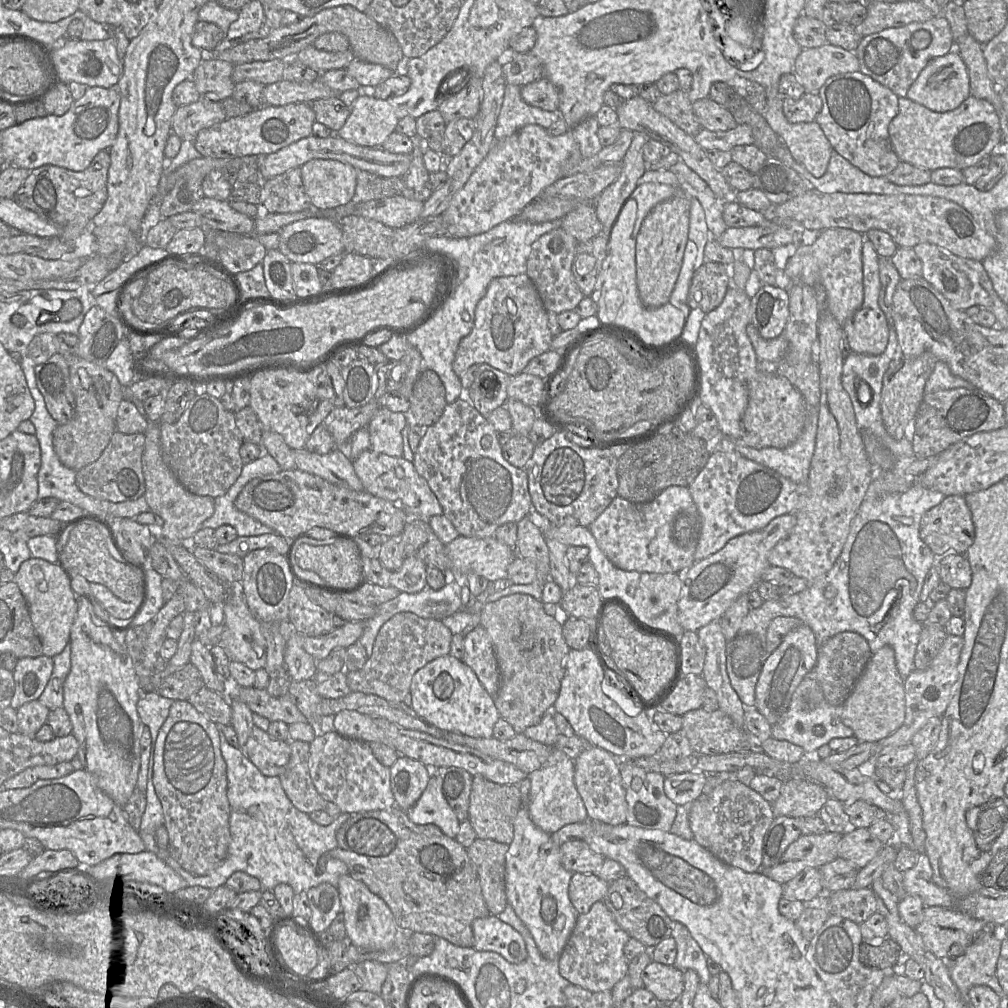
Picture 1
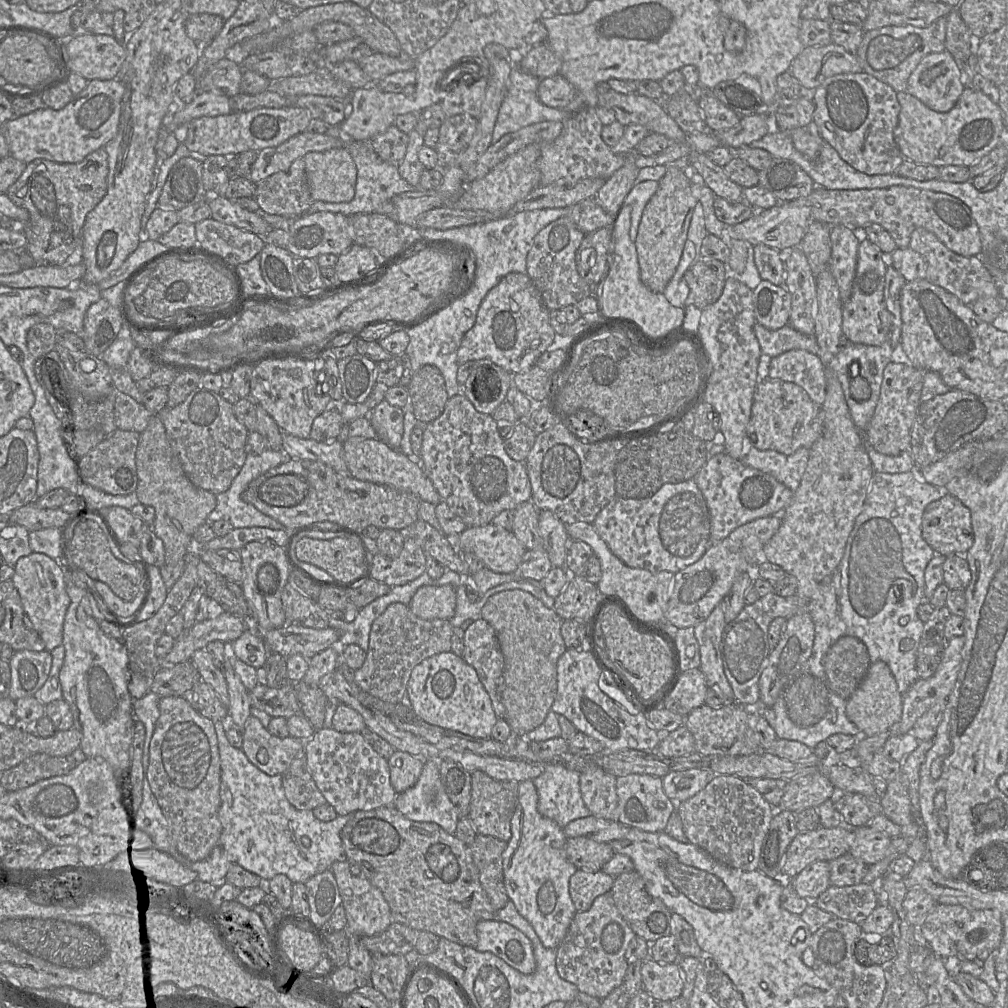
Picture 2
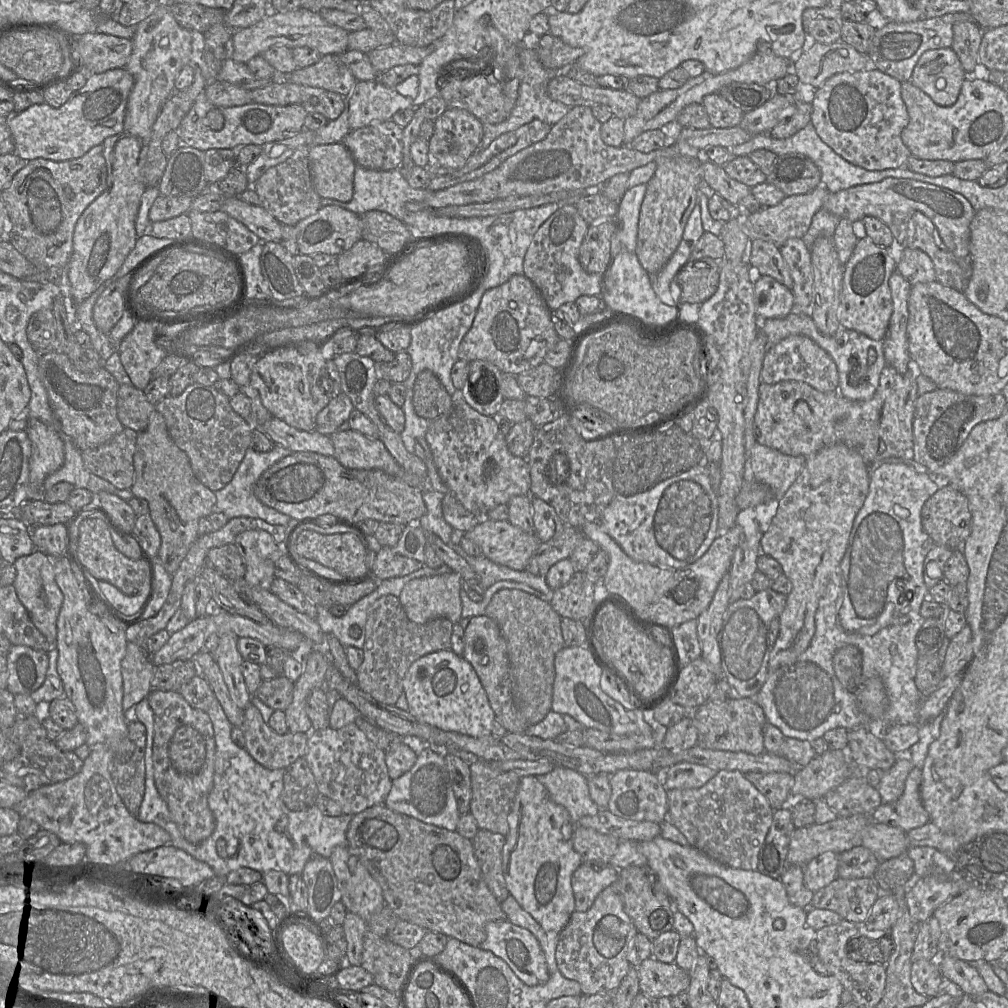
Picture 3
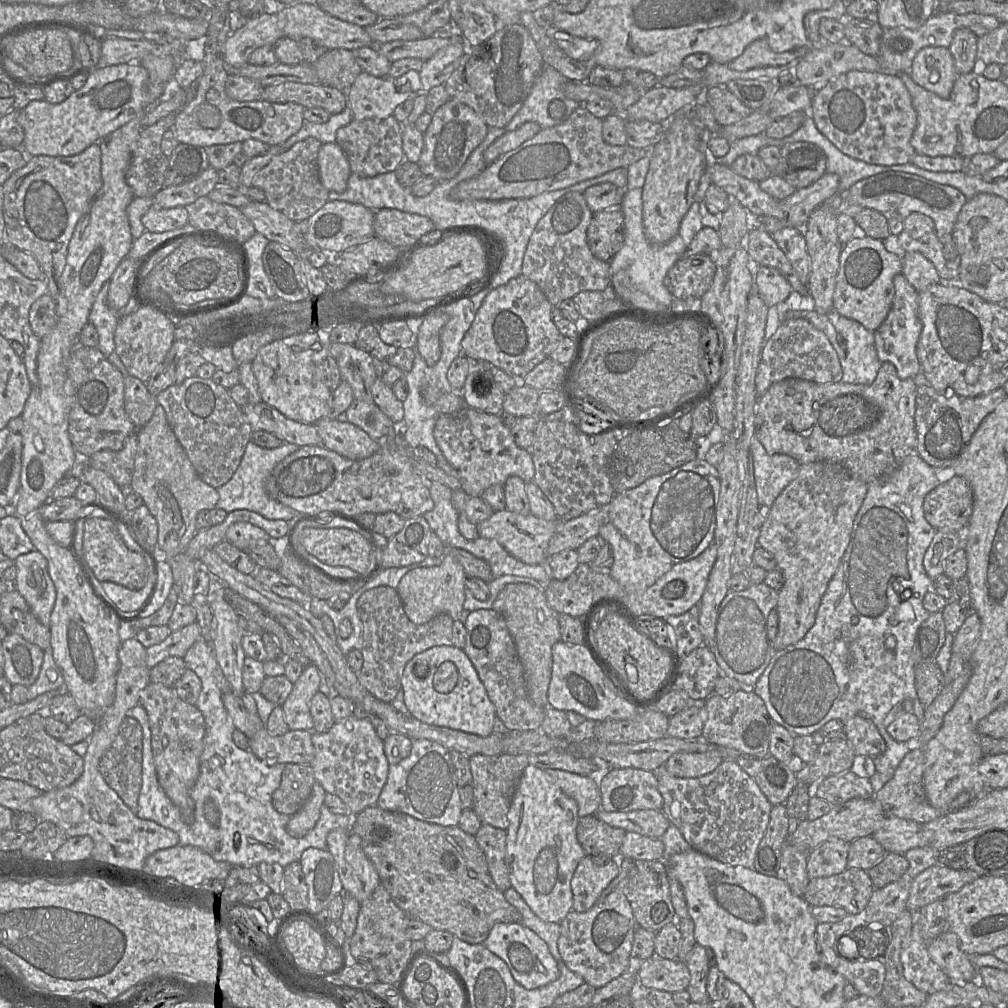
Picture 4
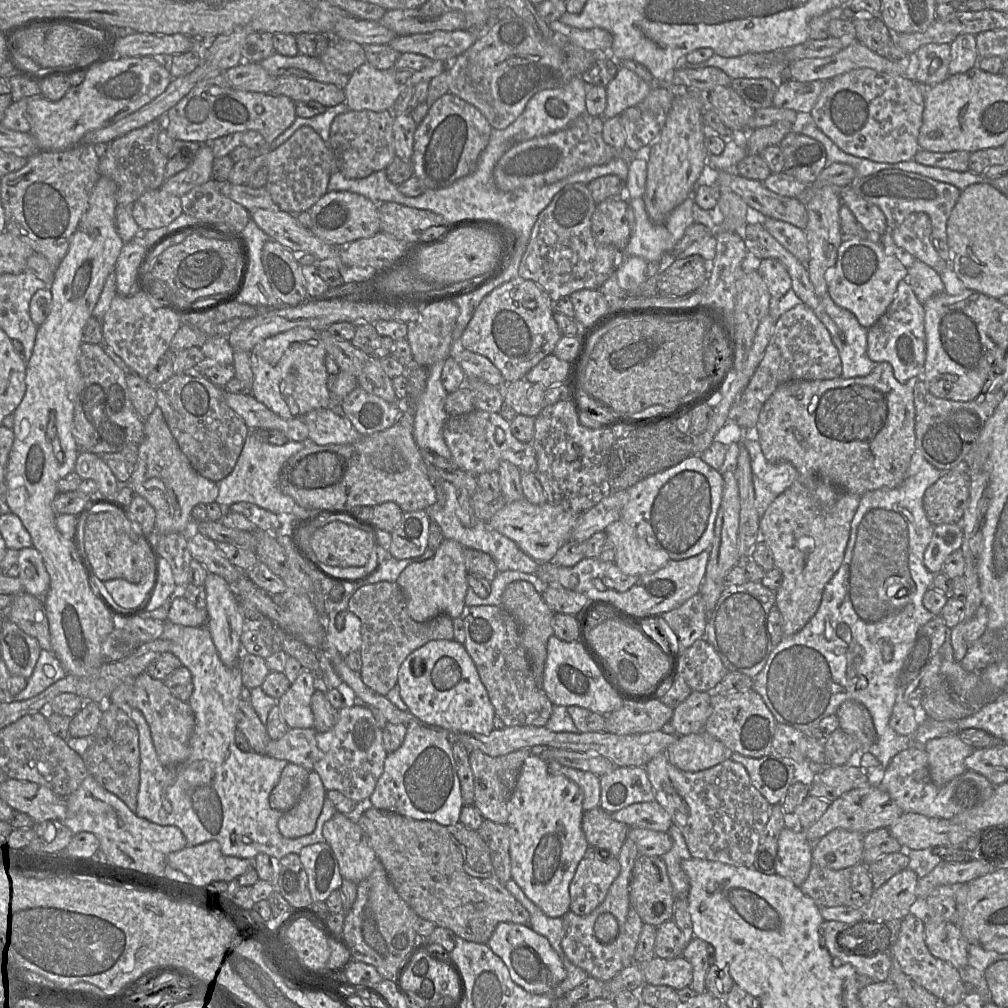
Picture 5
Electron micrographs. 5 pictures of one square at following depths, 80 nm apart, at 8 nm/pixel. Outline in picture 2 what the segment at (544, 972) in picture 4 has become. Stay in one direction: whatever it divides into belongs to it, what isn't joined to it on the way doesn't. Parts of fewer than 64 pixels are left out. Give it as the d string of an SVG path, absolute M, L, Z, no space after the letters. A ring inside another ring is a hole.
M497 919L481 920L476 925L476 933L476 950L493 953L522 974L535 971L532 943L514 926Z

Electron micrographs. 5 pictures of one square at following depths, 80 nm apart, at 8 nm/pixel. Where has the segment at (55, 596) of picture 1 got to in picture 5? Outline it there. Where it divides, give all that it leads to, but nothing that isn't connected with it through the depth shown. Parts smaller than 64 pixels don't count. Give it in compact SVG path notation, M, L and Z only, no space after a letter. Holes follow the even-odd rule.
M33 546L21 549L17 565L20 569L18 578L24 586L25 593L44 600L49 591L50 576L40 552Z

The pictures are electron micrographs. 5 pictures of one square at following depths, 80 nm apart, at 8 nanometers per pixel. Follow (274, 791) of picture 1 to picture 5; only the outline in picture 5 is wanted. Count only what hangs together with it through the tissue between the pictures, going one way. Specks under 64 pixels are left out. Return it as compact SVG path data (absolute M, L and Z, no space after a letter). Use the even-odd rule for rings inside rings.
M167 620L159 639L171 643L169 652L178 657L182 665L191 672L194 688L188 704L193 710L195 725L189 740L190 754L187 759L173 767L166 767L158 759L150 727L143 714L138 709L128 709L139 732L140 783L136 815L162 826L178 827L187 840L187 846L215 840L220 844L224 855L239 858L254 859L257 854L265 853L280 860L289 853L299 855L303 847L324 842L323 826L337 812L333 803L325 798L316 827L311 834L299 838L284 837L278 828L278 820L283 812L270 806L269 797L288 761L258 754L253 750L243 752L236 745L235 714L244 689L240 665L228 667L221 661L207 626L183 626Z

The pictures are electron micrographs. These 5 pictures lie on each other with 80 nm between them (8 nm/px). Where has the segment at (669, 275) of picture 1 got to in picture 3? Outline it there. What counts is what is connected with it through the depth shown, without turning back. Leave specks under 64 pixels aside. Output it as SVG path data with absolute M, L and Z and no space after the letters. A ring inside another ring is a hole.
M697 157L660 158L656 164L641 205L636 247L641 266L650 275L658 273L677 250L697 203L698 185L703 178L702 162Z

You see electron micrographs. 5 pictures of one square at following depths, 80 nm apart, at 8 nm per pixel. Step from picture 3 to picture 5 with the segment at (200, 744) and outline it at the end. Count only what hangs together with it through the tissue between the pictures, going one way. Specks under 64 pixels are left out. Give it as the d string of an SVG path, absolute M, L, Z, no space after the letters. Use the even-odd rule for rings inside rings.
M143 672L135 677L134 685L127 691L127 709L138 709L146 719L152 741L159 761L166 767L173 767L185 761L190 754L189 740L195 725L193 710L187 702L183 702L174 697L164 682L152 678L147 672Z

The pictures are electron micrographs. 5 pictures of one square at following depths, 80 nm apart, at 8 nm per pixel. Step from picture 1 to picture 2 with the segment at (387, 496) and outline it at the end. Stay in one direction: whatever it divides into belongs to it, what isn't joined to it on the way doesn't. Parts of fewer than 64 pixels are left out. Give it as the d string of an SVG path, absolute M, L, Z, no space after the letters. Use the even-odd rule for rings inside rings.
M349 437L343 442L343 451L348 470L354 478L409 492L421 501L435 506L440 503L441 498L420 463L414 458L409 458L400 450L391 448L381 439Z

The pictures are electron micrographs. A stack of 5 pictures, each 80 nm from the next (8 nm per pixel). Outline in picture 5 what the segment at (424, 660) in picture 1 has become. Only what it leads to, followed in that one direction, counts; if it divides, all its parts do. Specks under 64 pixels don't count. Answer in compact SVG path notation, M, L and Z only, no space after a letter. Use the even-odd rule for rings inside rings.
M377 582L362 586L352 596L349 610L361 621L360 677L363 683L382 696L398 683L398 672L406 657L433 640L453 640L453 620L440 614L427 622L416 622L408 614L403 591L396 582Z

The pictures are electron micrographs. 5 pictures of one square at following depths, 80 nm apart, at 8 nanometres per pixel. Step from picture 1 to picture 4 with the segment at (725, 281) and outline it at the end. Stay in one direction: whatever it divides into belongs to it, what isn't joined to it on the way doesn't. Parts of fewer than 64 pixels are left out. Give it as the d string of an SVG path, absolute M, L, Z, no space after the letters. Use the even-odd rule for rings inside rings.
M695 254L679 259L664 280L674 298L701 298L711 287L716 265L709 254Z

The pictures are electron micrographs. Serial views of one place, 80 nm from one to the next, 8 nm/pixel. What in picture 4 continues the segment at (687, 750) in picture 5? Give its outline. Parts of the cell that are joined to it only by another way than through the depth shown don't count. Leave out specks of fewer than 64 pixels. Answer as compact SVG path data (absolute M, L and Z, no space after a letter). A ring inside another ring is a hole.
M717 748L702 753L677 752L665 763L667 772L677 778L698 778L711 773L723 762Z

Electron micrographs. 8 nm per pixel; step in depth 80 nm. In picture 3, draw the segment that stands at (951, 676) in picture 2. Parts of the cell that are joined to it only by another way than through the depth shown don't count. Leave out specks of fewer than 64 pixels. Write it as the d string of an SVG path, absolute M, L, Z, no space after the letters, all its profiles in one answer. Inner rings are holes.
M966 624L962 630L956 634L948 645L944 662L941 666L942 679L961 674L972 656L972 630Z

